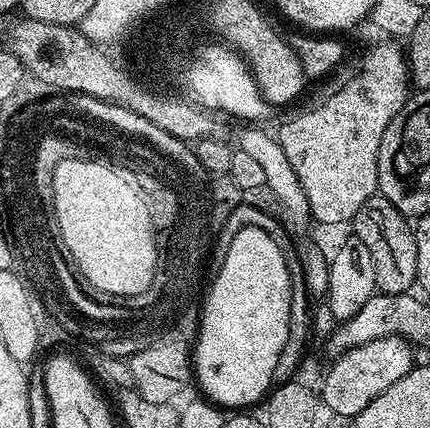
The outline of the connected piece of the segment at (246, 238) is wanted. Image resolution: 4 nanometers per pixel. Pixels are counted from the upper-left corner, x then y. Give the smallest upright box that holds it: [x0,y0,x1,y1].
[193,226,291,410]

